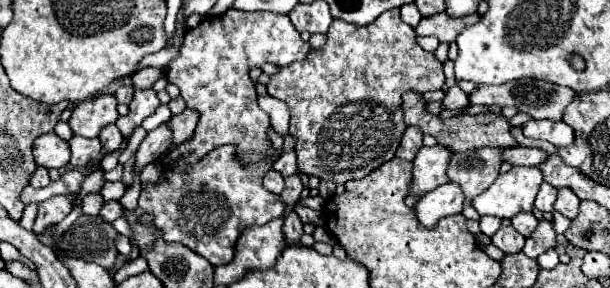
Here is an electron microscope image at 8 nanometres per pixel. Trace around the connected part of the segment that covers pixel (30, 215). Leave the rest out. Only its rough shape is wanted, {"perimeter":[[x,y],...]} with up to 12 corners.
{"perimeter":[[36,203],[26,205],[18,224],[32,231],[37,215]]}

